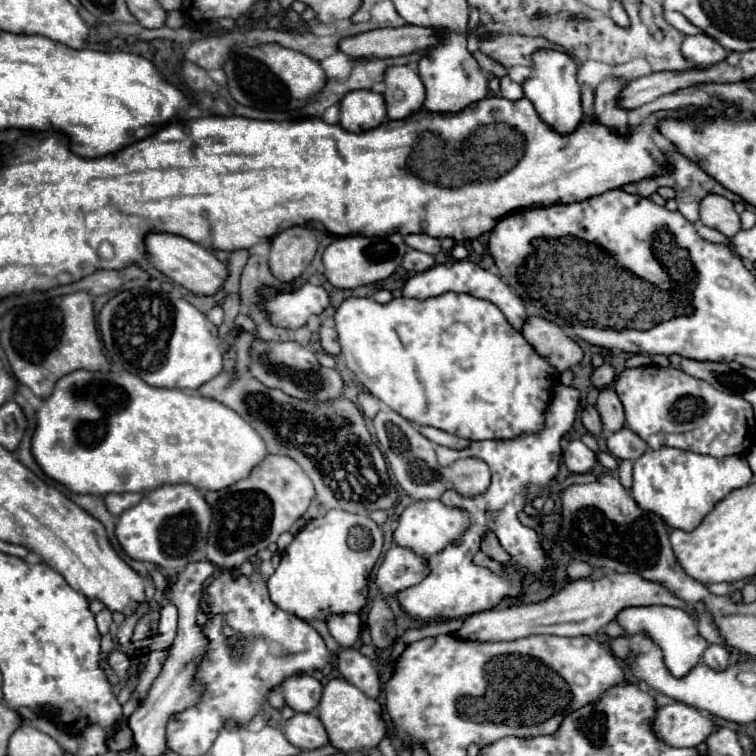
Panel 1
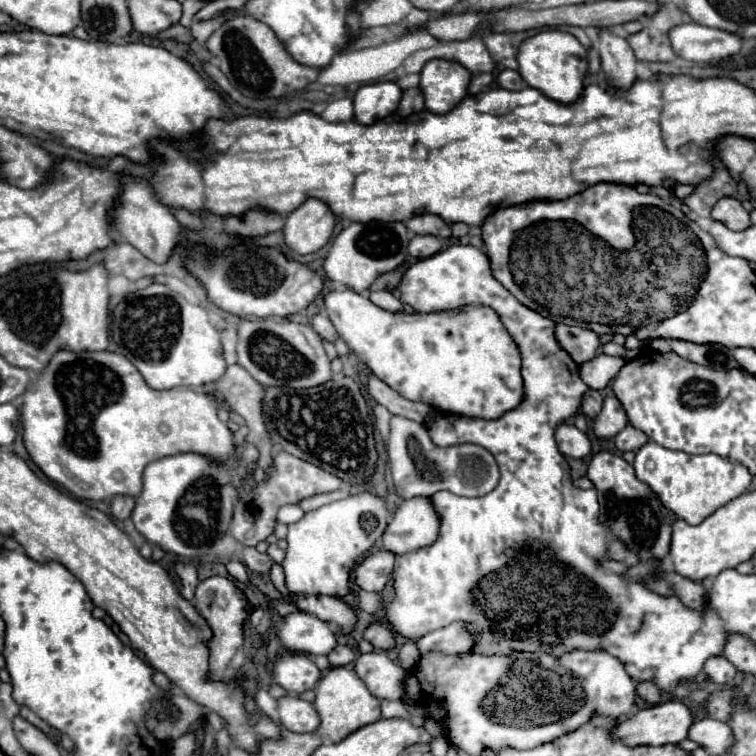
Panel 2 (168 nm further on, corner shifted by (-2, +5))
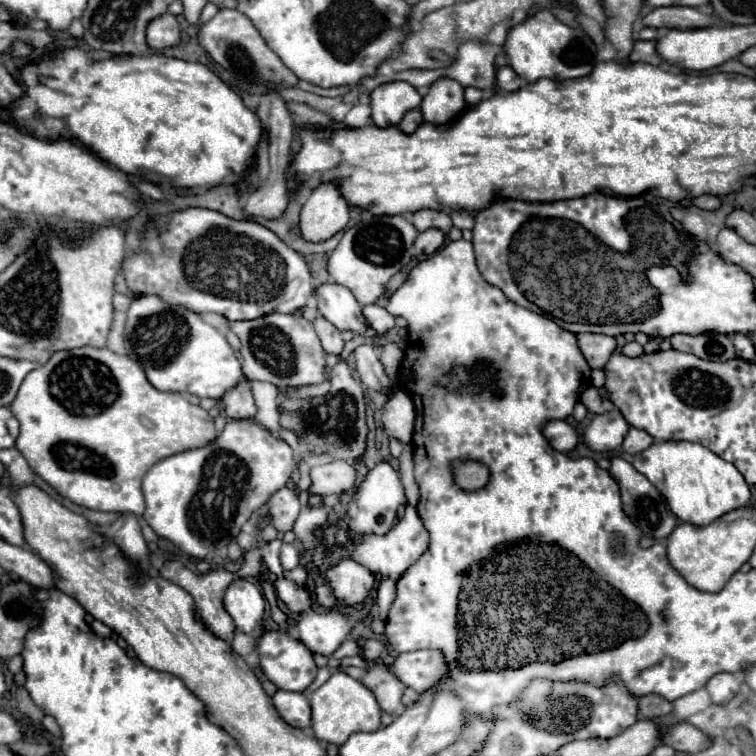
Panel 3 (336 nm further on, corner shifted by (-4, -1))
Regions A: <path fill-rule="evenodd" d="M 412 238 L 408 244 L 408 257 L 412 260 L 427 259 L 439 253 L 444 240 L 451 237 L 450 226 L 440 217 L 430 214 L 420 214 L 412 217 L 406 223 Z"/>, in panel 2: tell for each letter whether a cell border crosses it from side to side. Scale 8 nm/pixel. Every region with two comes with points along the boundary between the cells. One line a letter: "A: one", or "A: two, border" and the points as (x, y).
A: two, border (412, 236), (416, 234), (430, 234), (439, 236), (443, 240)

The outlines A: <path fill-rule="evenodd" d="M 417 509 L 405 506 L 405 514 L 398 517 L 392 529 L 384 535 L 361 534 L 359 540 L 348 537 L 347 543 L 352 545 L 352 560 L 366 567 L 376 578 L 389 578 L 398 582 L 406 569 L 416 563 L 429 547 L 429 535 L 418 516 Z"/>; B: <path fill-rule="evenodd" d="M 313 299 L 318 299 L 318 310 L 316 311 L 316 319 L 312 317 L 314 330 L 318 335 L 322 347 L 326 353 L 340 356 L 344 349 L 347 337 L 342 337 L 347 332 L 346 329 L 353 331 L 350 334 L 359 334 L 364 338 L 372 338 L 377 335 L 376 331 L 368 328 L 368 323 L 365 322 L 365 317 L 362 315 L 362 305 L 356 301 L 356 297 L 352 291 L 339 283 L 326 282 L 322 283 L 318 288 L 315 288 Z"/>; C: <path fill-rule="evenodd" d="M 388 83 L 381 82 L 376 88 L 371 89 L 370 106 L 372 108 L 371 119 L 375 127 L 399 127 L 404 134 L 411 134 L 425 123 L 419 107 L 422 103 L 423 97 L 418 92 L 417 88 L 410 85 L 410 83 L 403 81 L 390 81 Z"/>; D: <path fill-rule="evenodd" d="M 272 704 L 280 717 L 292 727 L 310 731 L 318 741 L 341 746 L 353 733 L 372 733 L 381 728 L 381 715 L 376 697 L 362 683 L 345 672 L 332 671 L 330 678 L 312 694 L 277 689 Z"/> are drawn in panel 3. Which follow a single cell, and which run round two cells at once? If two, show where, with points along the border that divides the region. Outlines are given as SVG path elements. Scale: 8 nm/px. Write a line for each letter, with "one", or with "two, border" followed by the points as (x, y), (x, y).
A: one
B: two, border (316, 313), (320, 313), (344, 331)
C: two, border (418, 109), (412, 108), (398, 123), (399, 126)
D: two, border (308, 695), (308, 706), (310, 708), (309, 729)

